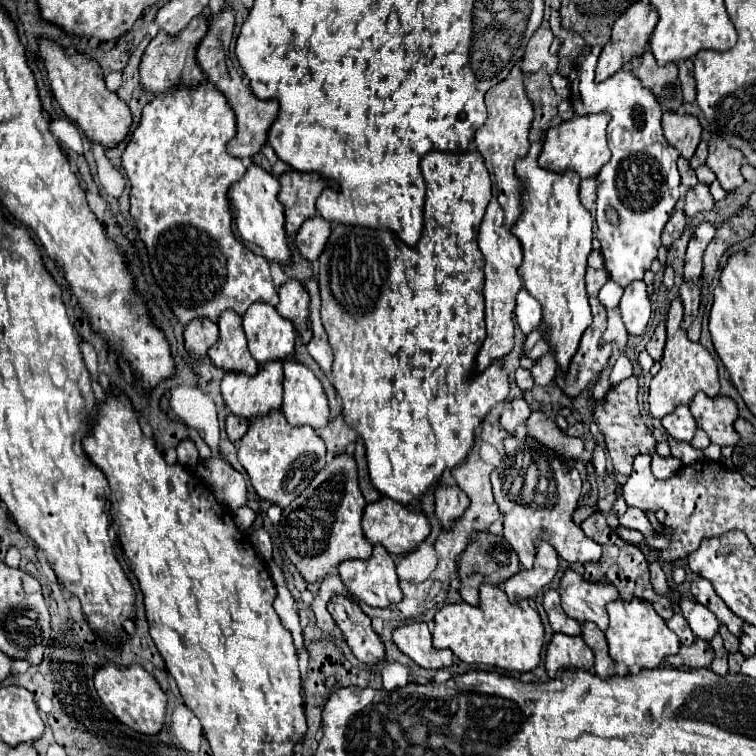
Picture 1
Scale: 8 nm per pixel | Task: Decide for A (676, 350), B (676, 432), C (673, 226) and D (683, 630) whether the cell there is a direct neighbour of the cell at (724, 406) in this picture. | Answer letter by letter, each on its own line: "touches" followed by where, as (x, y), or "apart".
A: touches (705, 393)
B: touches (692, 416)
C: apart
D: apart

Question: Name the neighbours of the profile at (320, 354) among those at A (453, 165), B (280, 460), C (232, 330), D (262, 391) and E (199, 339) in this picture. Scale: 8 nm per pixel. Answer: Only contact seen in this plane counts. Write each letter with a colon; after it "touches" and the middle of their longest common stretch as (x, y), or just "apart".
A: touches (323, 324)
B: apart
C: apart
D: apart
E: apart

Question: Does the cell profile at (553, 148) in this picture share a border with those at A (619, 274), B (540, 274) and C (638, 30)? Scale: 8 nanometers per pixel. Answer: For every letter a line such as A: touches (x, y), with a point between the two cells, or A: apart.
A: touches (606, 134)
B: touches (554, 170)
C: apart

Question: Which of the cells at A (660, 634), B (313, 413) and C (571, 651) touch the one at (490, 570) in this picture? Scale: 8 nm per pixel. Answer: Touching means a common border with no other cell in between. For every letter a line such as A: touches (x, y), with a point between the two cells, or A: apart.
A: apart
B: apart
C: apart

